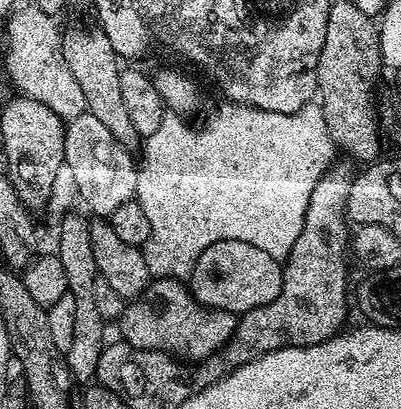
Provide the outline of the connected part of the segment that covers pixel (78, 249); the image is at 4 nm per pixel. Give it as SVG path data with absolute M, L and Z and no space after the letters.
M70 213L59 223L56 255L60 259L60 263L64 263L64 275L68 275L68 291L76 303L72 347L68 347L68 351L64 354L66 365L70 368L75 382L90 383L98 376L98 364L104 342L107 340L105 337L108 325L96 309L93 295L93 285L99 276L96 258L92 256L92 235L90 234L90 221L87 218L82 218L78 213Z

